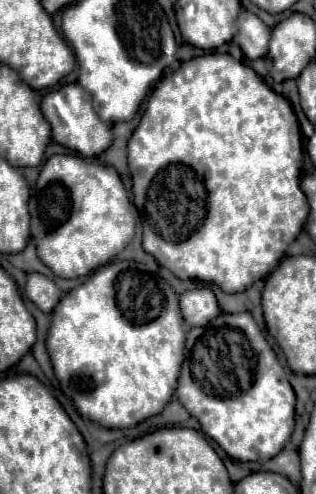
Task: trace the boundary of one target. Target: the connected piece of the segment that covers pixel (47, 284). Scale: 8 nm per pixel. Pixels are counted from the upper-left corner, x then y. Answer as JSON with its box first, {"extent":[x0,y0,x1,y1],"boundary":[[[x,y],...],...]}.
{"extent":[25,274,61,312],"boundary":[[[27,274],[27,286],[25,286],[25,296],[43,312],[51,312],[55,304],[61,298],[61,290],[55,286],[53,280],[49,280],[43,274]]]}

